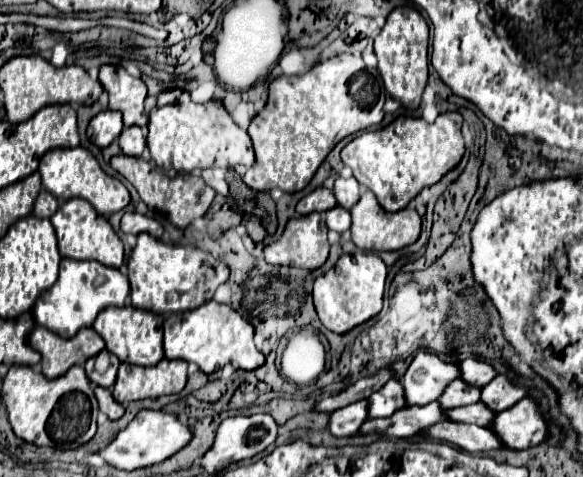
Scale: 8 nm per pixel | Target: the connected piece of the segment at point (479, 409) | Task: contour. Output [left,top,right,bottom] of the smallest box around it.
[443,403,495,425]

